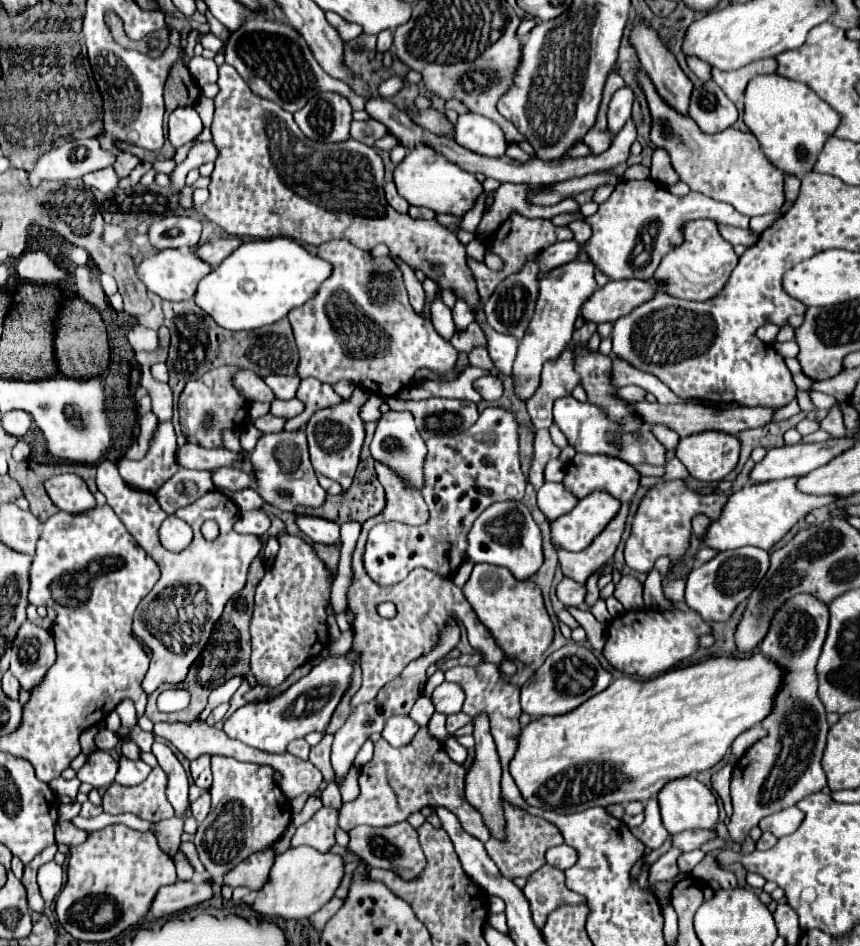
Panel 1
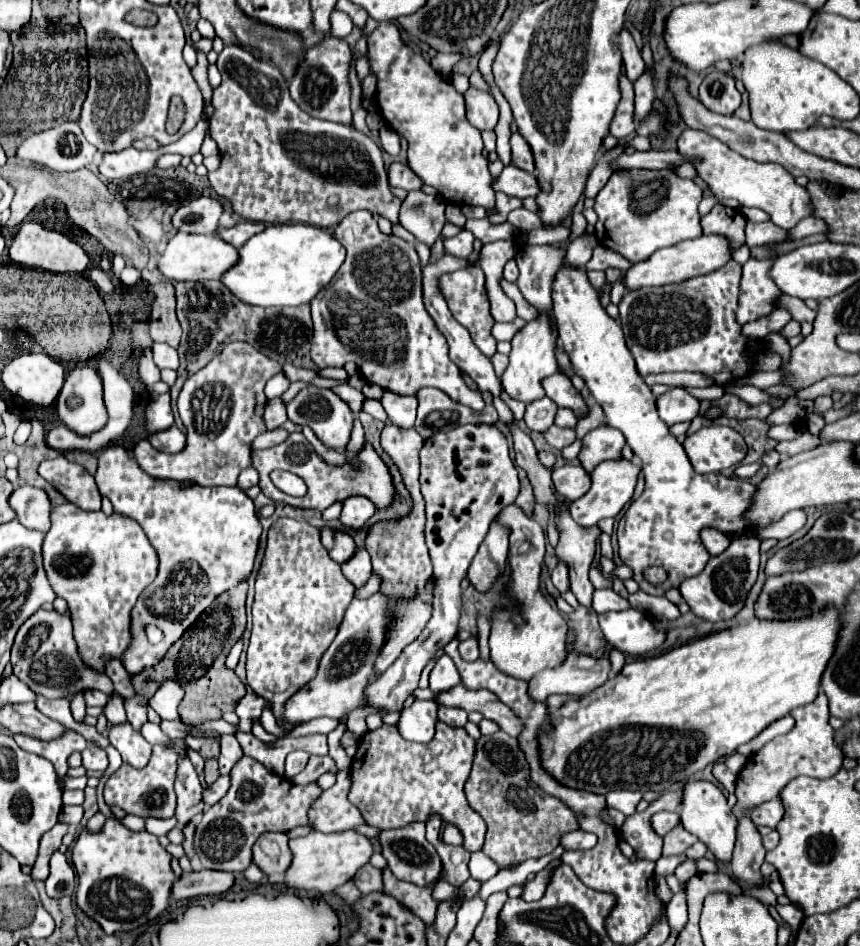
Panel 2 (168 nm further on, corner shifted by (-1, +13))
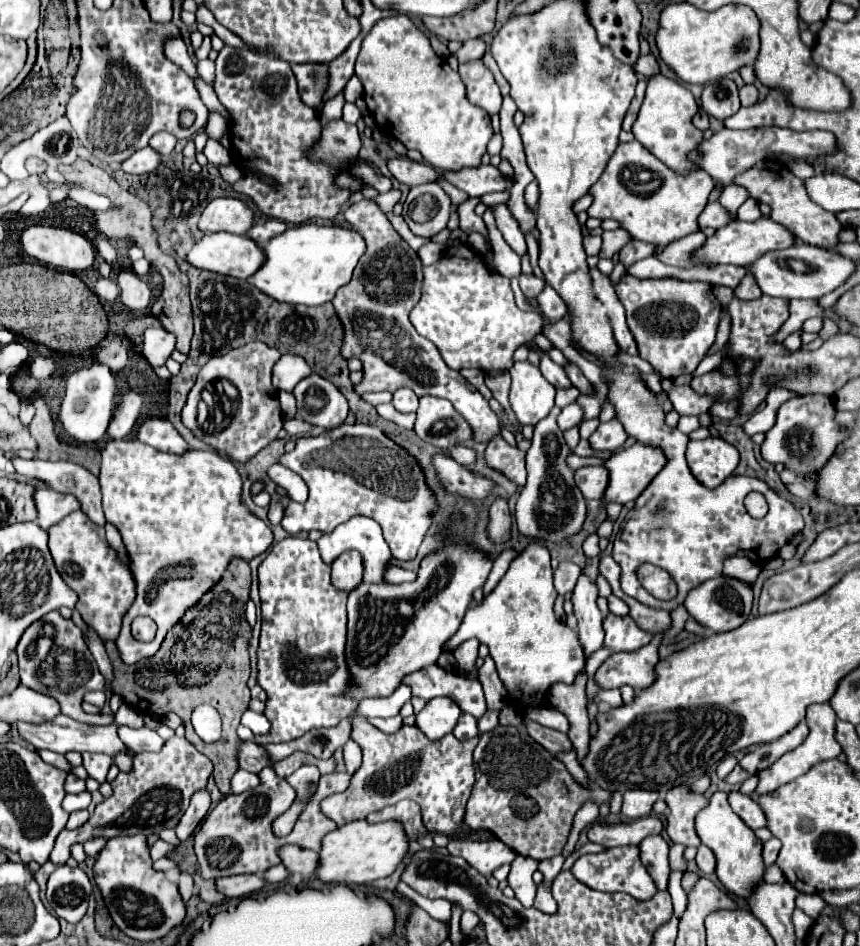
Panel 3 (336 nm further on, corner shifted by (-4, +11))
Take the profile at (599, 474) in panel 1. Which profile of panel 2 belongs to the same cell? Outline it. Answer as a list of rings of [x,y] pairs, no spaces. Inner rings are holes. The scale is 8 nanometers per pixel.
[[[603,424],[583,438],[583,448],[579,452],[579,460],[587,472],[593,472],[593,468],[603,460],[617,460],[621,458],[621,448],[625,446],[625,438],[619,430]]]

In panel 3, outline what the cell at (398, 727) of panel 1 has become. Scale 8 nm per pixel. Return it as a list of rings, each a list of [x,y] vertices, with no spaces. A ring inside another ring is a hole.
[[[436,698],[416,714],[416,726],[426,738],[440,740],[454,730],[460,714],[462,712],[458,710],[458,706],[454,706],[454,702],[450,702],[450,698]]]

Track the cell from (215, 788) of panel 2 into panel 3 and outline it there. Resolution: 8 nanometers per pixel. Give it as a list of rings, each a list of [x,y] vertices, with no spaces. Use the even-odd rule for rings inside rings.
[[[238,770],[232,780],[230,780],[230,794],[240,794],[240,792],[246,792],[250,788],[254,788],[258,784],[258,776],[256,774],[250,774],[246,770]]]

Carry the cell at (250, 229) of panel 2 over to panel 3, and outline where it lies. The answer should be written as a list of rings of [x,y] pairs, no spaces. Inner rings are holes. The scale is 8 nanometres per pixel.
[[[262,218],[262,220],[258,220],[258,222],[246,232],[246,236],[248,236],[250,240],[262,244],[262,242],[268,242],[270,238],[274,238],[276,234],[284,232],[286,228],[288,228],[288,224],[284,224],[284,222],[278,222],[278,220],[274,220],[274,218],[266,218],[266,220]]]

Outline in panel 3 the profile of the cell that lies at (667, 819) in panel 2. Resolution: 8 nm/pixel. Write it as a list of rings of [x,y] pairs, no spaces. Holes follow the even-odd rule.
[[[644,816],[626,824],[592,824],[588,828],[588,840],[604,844],[608,848],[638,844],[642,838],[650,834],[660,834],[662,828],[664,822],[658,816]]]

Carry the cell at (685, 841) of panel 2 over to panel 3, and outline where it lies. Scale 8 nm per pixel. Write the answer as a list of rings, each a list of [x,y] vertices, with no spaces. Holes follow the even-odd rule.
[[[674,788],[666,792],[668,816],[666,816],[666,832],[674,844],[684,846],[700,846],[700,838],[694,830],[694,818],[702,806],[706,806],[704,794],[692,794],[690,788]]]

